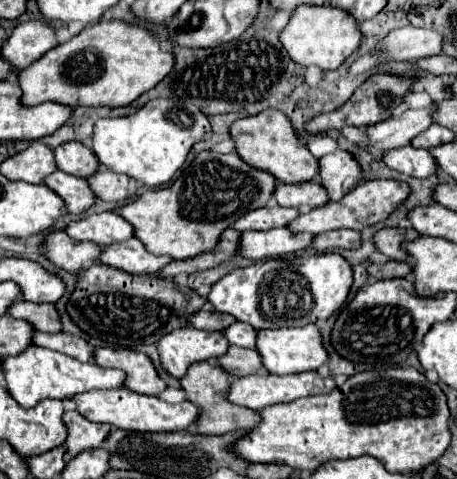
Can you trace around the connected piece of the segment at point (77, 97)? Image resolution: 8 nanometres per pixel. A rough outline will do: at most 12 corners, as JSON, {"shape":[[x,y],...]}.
{"shape":[[98,21],[18,73],[22,103],[122,107],[174,55]]}

